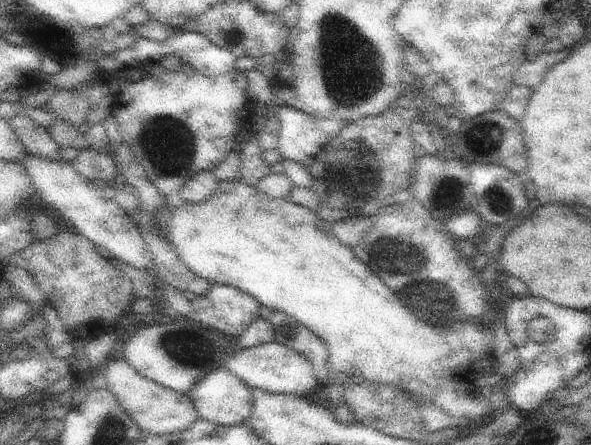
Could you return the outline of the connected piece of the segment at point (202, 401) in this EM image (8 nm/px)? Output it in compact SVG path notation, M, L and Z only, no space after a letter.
M222 364L213 369L206 375L203 375L189 391L189 398L194 404L194 409L200 418L215 423L218 427L222 424L233 426L247 421L252 413L252 396L250 388L237 375L228 369L228 366Z

